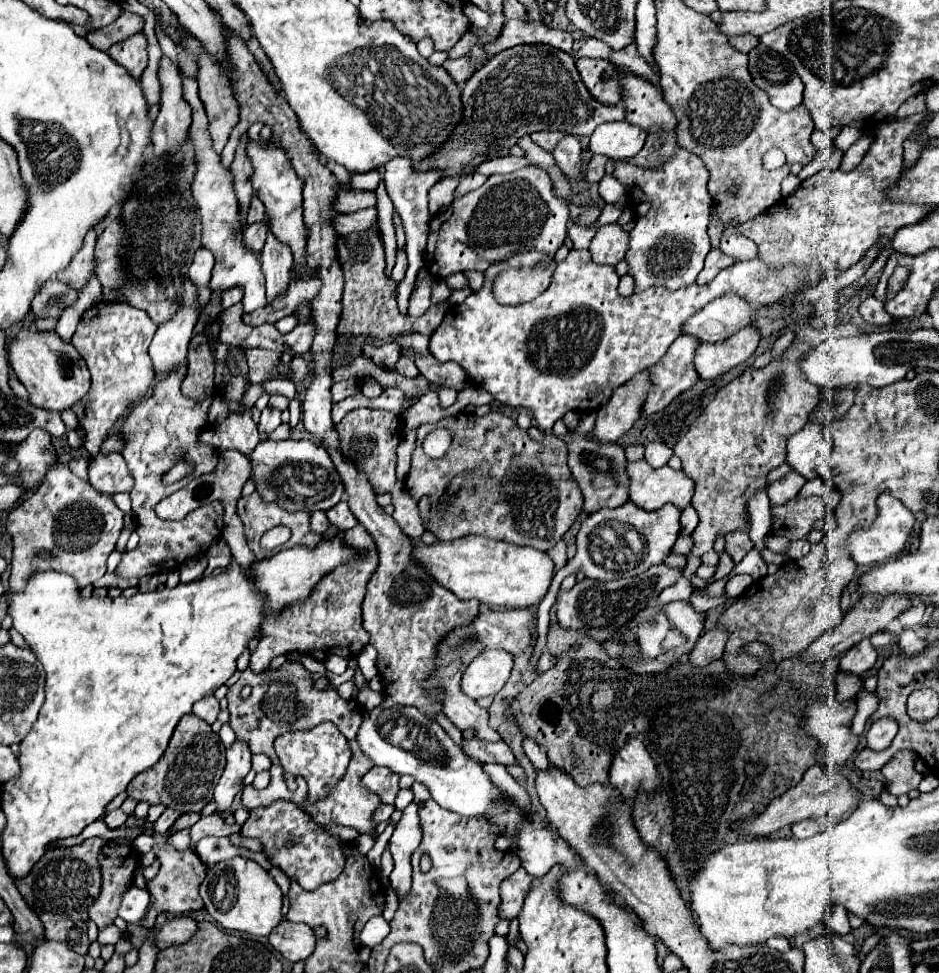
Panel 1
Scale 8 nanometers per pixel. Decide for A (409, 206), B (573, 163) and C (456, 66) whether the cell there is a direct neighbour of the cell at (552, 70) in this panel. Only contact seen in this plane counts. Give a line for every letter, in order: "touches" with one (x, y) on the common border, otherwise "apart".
A: touches (440, 172)
B: touches (571, 134)
C: touches (469, 77)

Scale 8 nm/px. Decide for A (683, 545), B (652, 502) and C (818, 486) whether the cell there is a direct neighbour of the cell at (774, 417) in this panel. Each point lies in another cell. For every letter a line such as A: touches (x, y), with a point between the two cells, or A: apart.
A: touches (692, 543)
B: touches (693, 482)
C: apart

